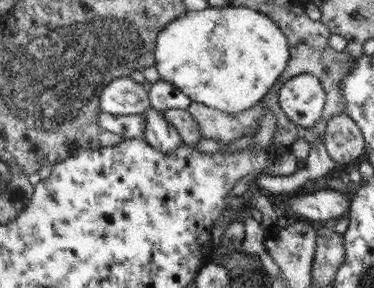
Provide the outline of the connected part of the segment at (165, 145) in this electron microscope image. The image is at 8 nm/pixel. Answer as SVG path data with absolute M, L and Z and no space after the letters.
M150 107L143 115L146 118L144 139L150 145L168 153L168 151L174 151L182 143L176 128L168 122L166 117L162 116L159 110Z

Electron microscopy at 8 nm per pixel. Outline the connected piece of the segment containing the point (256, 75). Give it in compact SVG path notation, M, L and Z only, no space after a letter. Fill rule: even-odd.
M226 5L222 8L209 6L201 11L187 10L166 25L157 37L156 66L160 81L178 88L191 102L228 113L254 108L286 71L288 60L288 37L282 33L281 27L265 13L250 7Z

